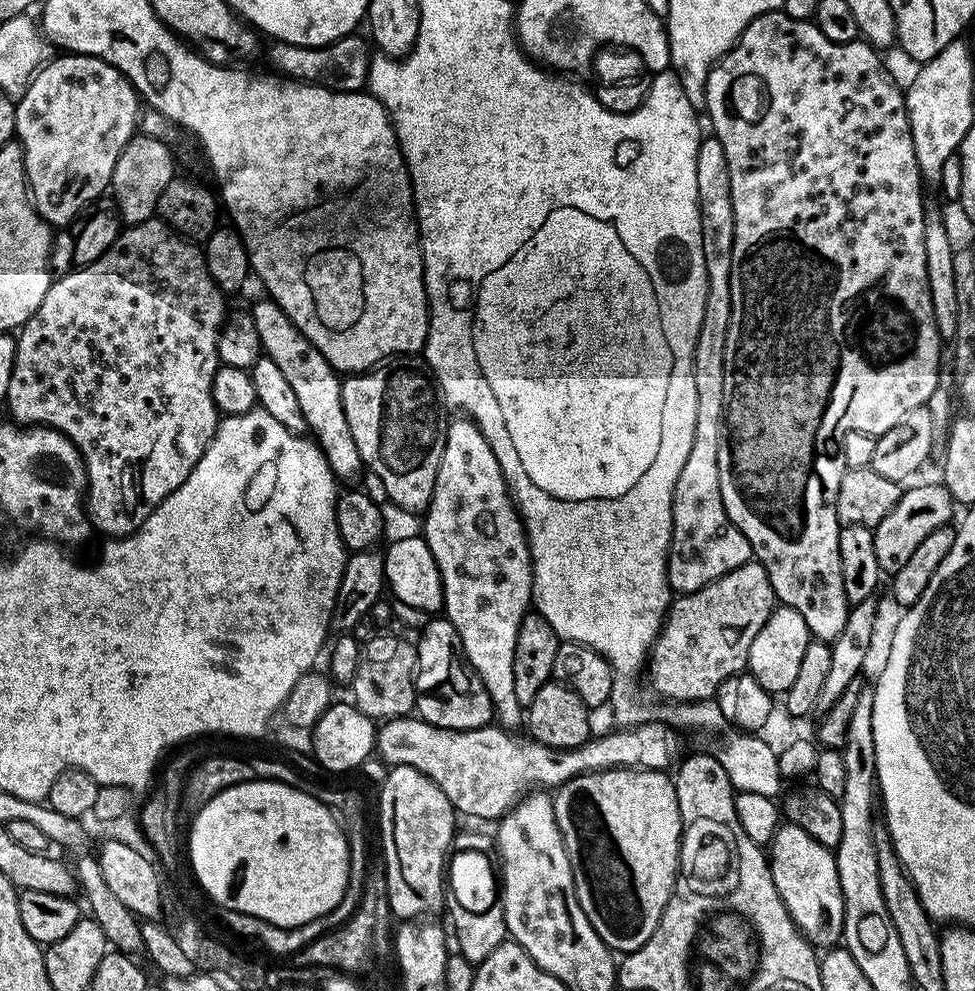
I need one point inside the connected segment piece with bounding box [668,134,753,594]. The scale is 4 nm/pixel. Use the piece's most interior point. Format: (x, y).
(705, 546)

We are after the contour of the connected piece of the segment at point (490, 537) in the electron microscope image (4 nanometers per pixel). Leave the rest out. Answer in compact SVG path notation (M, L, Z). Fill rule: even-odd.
M460 416L459 419L452 424L448 424L444 433L444 449L442 450L442 462L438 466L438 478L432 502L428 507L426 515L423 517L424 529L422 535L424 541L430 546L430 550L434 554L434 562L440 571L440 577L444 583L444 607L447 620L456 627L460 640L464 643L464 653L466 658L472 663L472 669L480 675L480 680L486 686L486 690L492 699L492 711L495 719L499 721L505 729L516 730L522 724L522 709L518 702L517 696L514 694L514 642L518 638L518 626L522 622L522 618L528 615L530 605L532 604L532 555L528 549L528 535L524 533L524 521L521 520L519 512L516 511L516 502L512 499L508 484L504 481L502 470L498 466L498 458L494 458L494 450L490 450L490 442L486 442L486 438L482 434L482 430L478 430L475 423L468 417Z

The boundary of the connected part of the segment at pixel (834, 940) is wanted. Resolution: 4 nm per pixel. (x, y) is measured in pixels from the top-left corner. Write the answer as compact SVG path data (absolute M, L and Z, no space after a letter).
M784 822L776 829L770 845L770 867L774 886L796 929L817 949L839 945L844 934L844 903L835 851L822 846L822 842L814 842L802 826Z

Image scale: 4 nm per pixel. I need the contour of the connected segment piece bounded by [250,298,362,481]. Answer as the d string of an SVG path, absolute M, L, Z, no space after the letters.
M271 298L263 299L250 308L258 326L261 349L270 359L278 362L282 375L289 380L290 387L298 398L298 406L302 406L308 432L324 453L333 476L341 481L352 480L356 475L357 479L361 475L362 465L358 446L354 446L354 434L350 434L350 426L346 422L346 410L342 410L341 377L330 366L330 362L326 362L322 353L304 337L302 330L298 330L298 326L290 322L290 318L276 305L276 301Z

